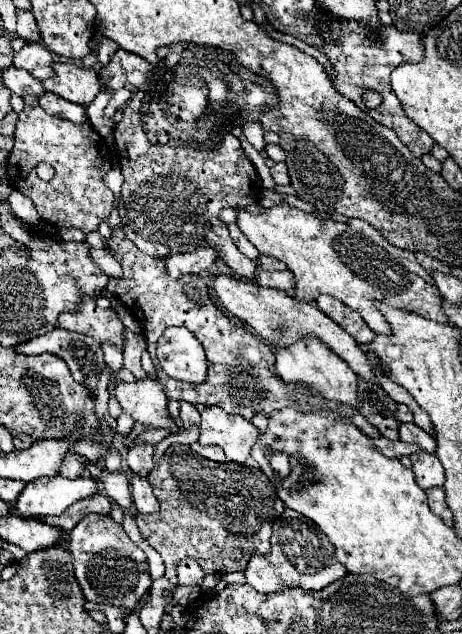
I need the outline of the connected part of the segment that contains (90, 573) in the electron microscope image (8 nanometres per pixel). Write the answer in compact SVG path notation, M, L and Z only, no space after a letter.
M88 514L86 518L82 518L70 530L70 552L76 580L80 582L82 592L90 602L134 608L152 584L146 554L110 516Z

